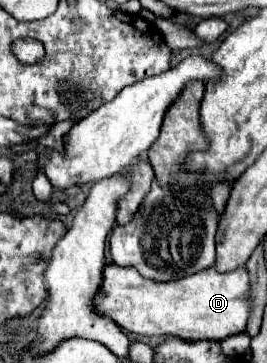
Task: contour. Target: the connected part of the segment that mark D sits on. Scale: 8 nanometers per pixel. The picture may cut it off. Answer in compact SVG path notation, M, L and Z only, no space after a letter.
M113 263L103 269L97 309L129 333L173 335L185 341L223 341L245 331L251 313L249 275L247 269L219 273L209 267L177 281L159 283L141 277L133 267L119 267Z

